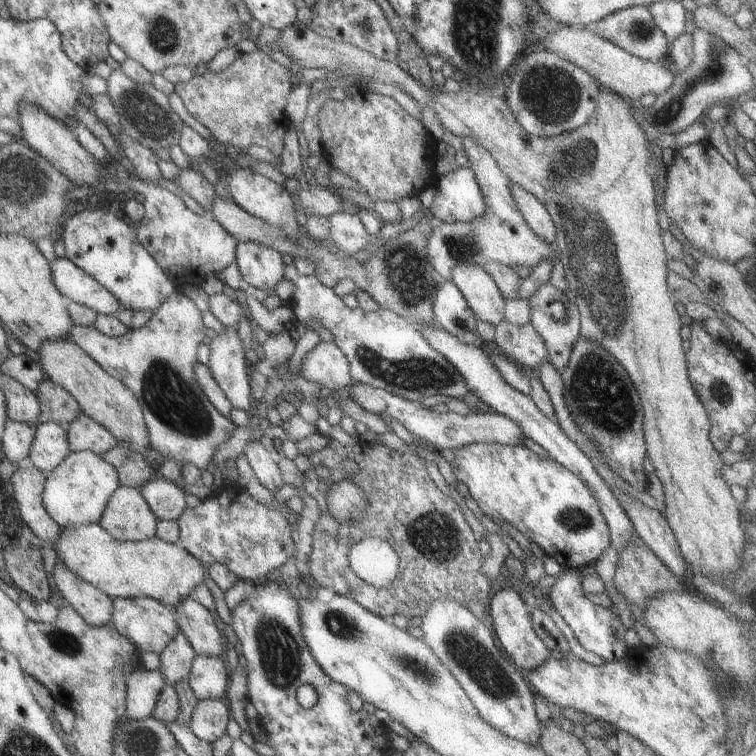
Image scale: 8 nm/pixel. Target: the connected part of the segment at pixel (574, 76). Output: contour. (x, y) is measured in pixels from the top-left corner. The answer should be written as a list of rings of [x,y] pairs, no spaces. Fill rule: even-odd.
[[[537,48],[524,52],[515,61],[515,68],[514,75],[506,78],[504,98],[527,134],[552,138],[572,132],[590,122],[590,116],[594,114],[602,88],[588,72],[556,54]]]

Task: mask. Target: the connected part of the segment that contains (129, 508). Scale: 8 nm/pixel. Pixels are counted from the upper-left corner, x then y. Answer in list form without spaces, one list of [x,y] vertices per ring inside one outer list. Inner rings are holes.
[[[119,486],[102,512],[99,526],[114,539],[140,541],[156,536],[157,519],[135,487]]]

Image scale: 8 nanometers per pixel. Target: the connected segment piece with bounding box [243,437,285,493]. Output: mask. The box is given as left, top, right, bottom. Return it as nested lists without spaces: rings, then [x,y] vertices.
[[[258,437],[252,440],[252,442],[246,443],[243,454],[246,456],[248,465],[252,468],[257,483],[267,487],[269,492],[272,493],[285,486],[279,472],[279,467],[273,463],[270,454],[264,444],[258,440]]]

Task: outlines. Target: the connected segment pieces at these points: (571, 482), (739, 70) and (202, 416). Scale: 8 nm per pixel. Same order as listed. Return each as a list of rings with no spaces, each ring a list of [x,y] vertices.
[[[476,442],[455,450],[452,469],[455,478],[463,482],[470,491],[473,506],[482,508],[486,516],[500,522],[511,523],[524,537],[525,542],[533,541],[548,555],[554,558],[564,570],[582,568],[594,564],[611,546],[610,528],[604,514],[586,482],[572,474],[568,468],[560,466],[552,458],[544,458],[524,445]]]
[[[696,27],[692,32],[692,54],[692,62],[684,70],[677,70],[673,86],[658,94],[652,106],[644,107],[640,116],[636,114],[644,127],[656,129],[660,135],[676,135],[701,120],[706,108],[722,105],[724,100],[734,101],[752,90],[753,77],[747,61],[714,34]]]
[[[182,291],[173,293],[138,330],[108,337],[94,326],[73,325],[68,338],[107,374],[130,388],[142,408],[150,447],[162,458],[194,464],[205,470],[218,446],[236,428],[204,395],[194,376],[197,349],[207,335],[202,314]]]

